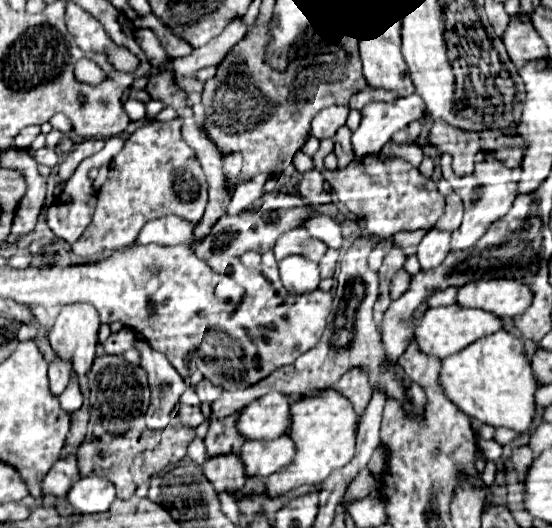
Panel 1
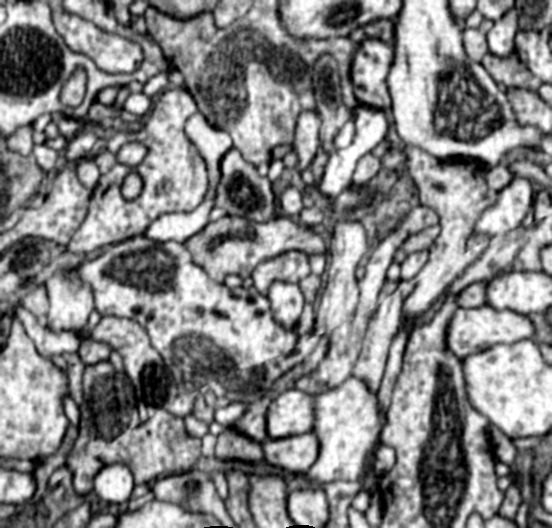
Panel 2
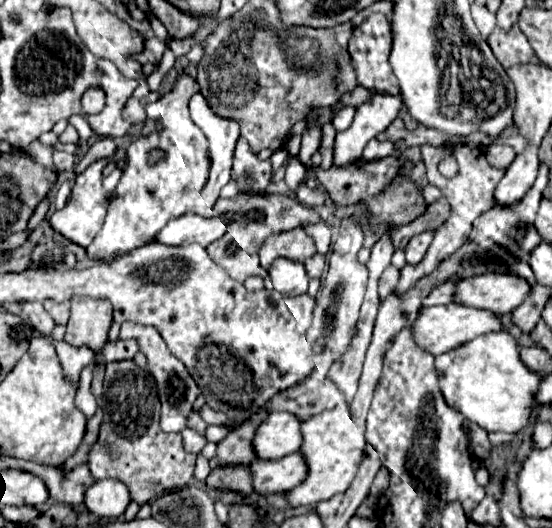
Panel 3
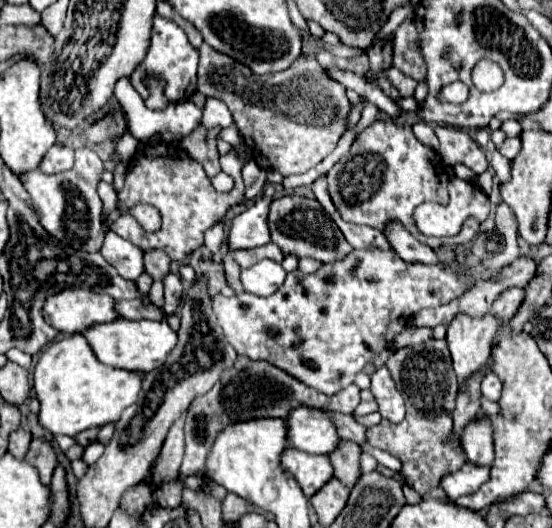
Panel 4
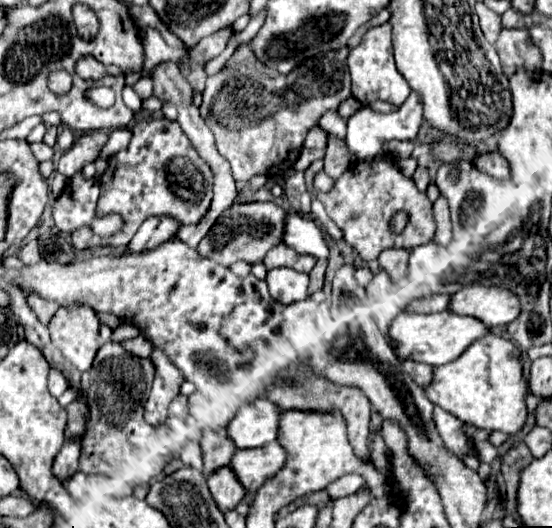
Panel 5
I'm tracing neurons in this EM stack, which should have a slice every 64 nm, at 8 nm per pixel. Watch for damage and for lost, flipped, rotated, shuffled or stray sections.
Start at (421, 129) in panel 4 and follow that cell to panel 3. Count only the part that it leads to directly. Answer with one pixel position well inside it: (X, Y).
(81, 219)

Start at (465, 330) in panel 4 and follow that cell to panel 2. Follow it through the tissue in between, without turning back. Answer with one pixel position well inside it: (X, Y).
(70, 306)

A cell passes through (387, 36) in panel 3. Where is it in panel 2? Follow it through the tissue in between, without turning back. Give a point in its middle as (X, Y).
(369, 64)

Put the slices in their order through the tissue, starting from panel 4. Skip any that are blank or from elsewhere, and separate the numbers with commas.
4, 5, 1, 3, 2

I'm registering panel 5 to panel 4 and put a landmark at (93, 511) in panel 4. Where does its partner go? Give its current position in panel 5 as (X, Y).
(463, 507)

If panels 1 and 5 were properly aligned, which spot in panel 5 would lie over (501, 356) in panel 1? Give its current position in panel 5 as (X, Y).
(501, 362)

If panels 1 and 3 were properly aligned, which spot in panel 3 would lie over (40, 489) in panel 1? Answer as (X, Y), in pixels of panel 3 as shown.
(53, 490)

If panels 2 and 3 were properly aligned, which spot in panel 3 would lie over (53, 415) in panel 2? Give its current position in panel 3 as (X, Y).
(74, 419)

